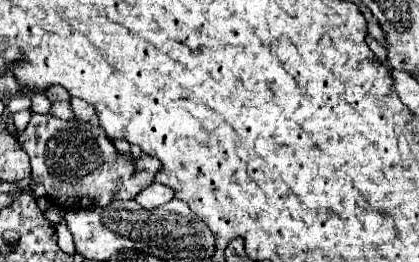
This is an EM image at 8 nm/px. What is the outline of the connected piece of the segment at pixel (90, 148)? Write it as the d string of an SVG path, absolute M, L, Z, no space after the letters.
M32 114L32 120L28 122L28 126L16 132L16 136L22 150L30 156L32 180L36 184L42 184L46 188L46 198L60 208L108 206L112 200L134 200L140 190L144 190L154 182L156 172L162 168L160 162L148 154L142 154L140 158L134 158L132 154L128 154L128 160L124 160L124 156L114 148L104 128L100 126L88 126L76 120L66 122L50 114Z

